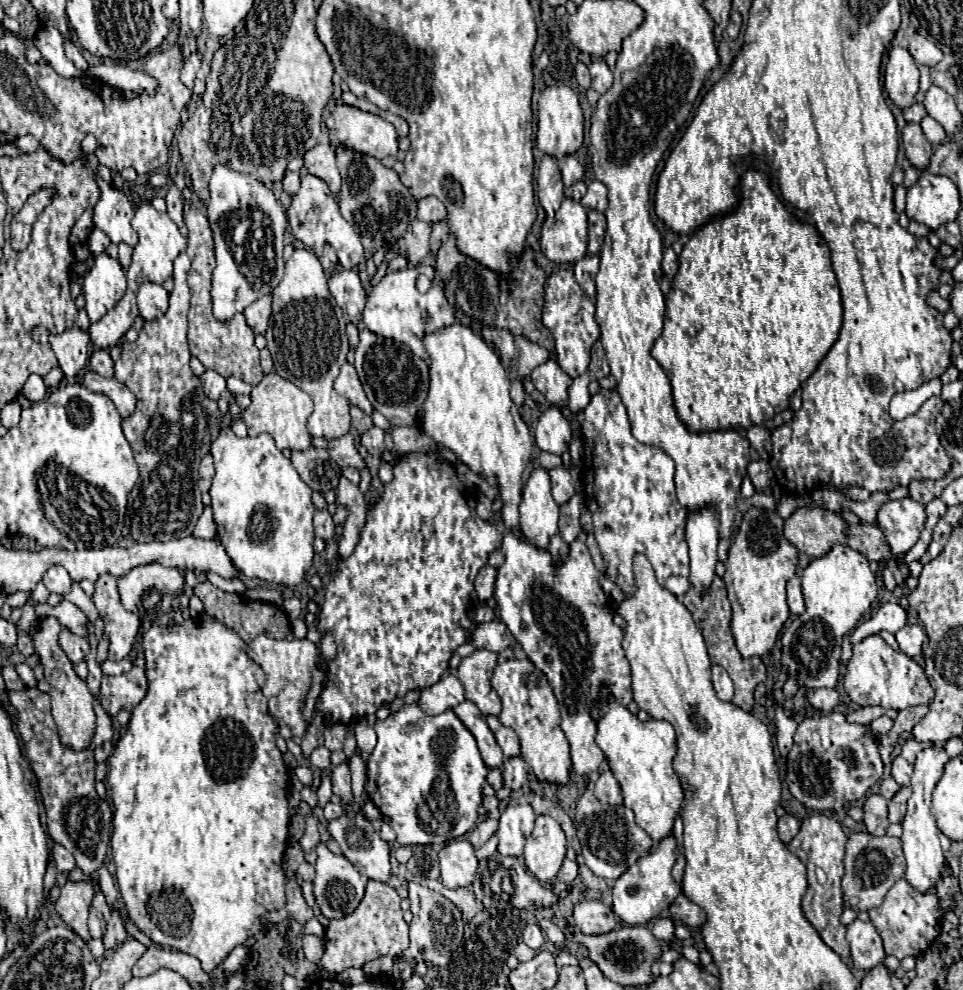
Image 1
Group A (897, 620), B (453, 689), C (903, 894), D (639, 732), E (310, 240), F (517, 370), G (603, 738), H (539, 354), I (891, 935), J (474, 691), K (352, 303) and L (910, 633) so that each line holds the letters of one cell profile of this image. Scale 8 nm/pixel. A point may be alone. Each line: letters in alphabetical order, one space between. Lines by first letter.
A
B
C I
D G
E
F H
J
K
L

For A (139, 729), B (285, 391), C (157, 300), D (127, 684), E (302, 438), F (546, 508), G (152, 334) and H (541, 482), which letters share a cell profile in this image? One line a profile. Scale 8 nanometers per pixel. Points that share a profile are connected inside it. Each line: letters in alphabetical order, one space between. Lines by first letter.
A
B E
C
D
F H
G

